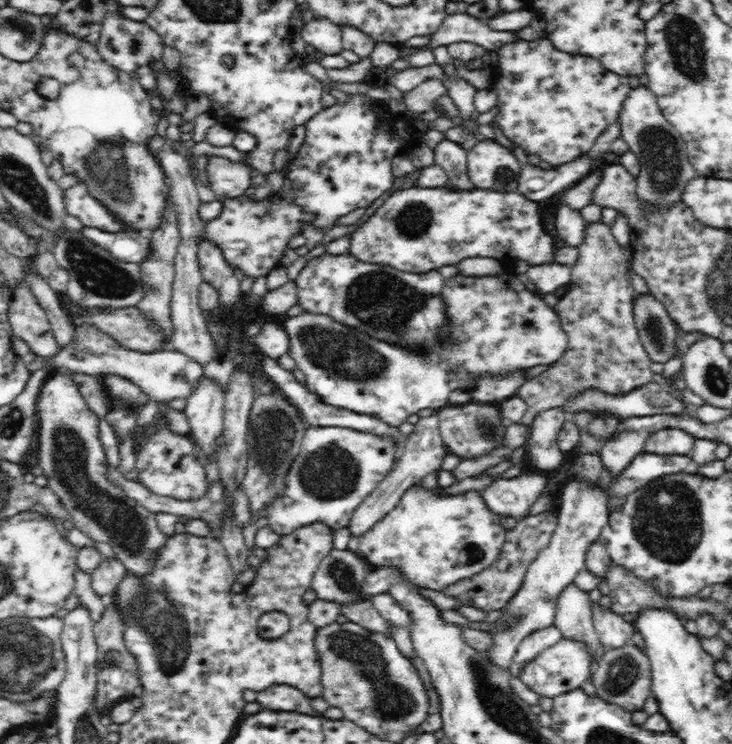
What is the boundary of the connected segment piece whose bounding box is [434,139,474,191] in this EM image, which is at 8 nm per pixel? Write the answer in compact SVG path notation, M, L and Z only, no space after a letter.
M444 139L434 148L434 164L448 173L449 183L456 189L472 190L474 183L468 176L466 149Z

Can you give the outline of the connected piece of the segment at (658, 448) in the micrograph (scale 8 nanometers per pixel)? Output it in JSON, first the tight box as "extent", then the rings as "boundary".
{"extent":[644,428,695,456],"boundary":[[[663,428],[646,439],[644,450],[658,456],[689,455],[695,439],[694,435],[684,430]]]}

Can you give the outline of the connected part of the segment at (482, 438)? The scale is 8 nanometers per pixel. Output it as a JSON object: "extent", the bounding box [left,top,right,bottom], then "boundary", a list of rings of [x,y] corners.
{"extent":[437,402,506,459],"boundary":[[[472,402],[466,405],[448,405],[437,410],[439,418],[439,431],[442,442],[446,445],[449,453],[462,459],[473,459],[482,453],[489,453],[499,440],[502,440],[506,430],[506,420],[500,416],[496,408],[490,408],[488,404]]]}

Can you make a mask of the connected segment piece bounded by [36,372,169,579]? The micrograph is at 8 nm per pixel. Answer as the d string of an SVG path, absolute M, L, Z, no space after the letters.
M54 374L44 380L39 390L36 411L40 418L40 434L38 434L38 464L42 474L48 480L48 488L59 498L59 503L69 514L74 527L81 530L92 541L106 543L114 549L115 557L122 562L126 571L140 579L150 576L155 564L158 564L159 552L167 544L169 537L160 530L156 523L155 513L144 508L138 501L126 496L126 492L118 484L108 480L106 470L106 454L102 442L98 438L98 416L86 406L84 396L78 392L72 376Z

